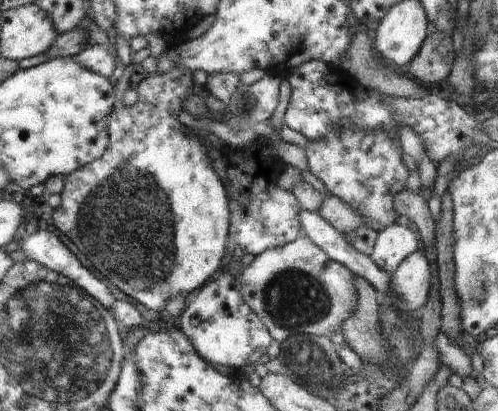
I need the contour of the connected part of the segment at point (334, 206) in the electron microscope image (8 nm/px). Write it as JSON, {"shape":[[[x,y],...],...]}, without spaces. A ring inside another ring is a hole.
{"shape":[[[334,194],[325,196],[318,212],[330,225],[333,225],[340,233],[348,233],[350,229],[356,229],[360,225],[365,225],[364,217],[360,217],[354,209],[350,209],[348,203]]]}

